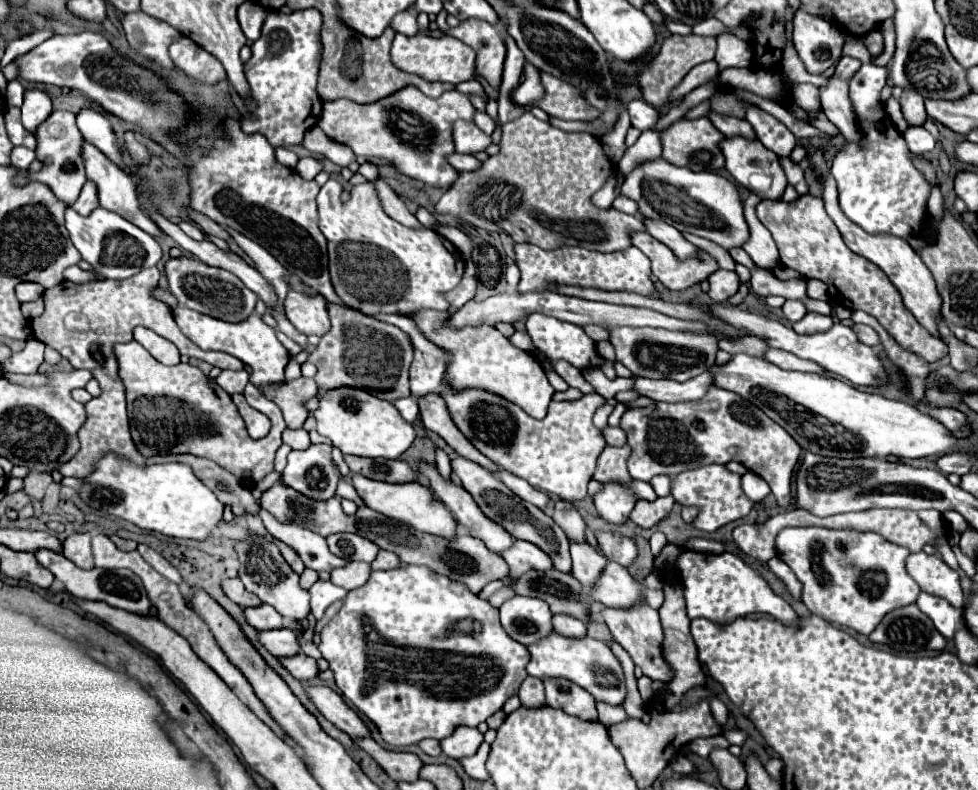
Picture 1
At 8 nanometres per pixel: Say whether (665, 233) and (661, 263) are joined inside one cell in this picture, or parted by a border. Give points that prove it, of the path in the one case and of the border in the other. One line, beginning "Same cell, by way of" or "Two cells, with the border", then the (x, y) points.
Two cells, with the border (646, 231), (655, 239), (658, 239), (659, 242), (665, 243), (670, 247), (679, 260), (696, 257), (699, 250)

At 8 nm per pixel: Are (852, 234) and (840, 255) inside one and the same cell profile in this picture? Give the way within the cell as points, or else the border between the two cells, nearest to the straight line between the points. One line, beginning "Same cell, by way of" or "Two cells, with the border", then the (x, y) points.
Two cells, with the border (821, 197), (826, 213), (836, 224), (848, 249), (880, 267), (902, 296), (904, 304)

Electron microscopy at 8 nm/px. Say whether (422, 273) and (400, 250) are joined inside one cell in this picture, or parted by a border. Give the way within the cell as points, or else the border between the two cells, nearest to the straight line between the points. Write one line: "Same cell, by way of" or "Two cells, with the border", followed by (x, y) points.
Same cell, by way of (408, 256)

